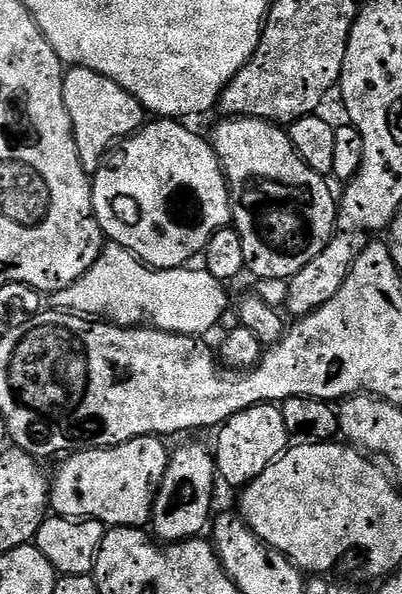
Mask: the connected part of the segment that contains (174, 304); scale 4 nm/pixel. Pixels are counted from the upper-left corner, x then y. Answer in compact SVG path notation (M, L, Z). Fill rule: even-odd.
M108 243L103 249L103 253L97 258L97 262L93 262L93 266L81 278L77 278L77 282L73 286L69 286L65 290L57 293L59 300L58 307L63 310L70 310L74 315L86 316L88 318L106 318L110 323L116 326L150 326L160 332L176 332L178 336L202 337L203 332L207 332L223 315L227 312L227 292L224 281L213 278L213 274L209 274L206 270L195 269L195 266L184 266L182 268L149 268L142 260L131 255L126 248L120 248L119 245Z

